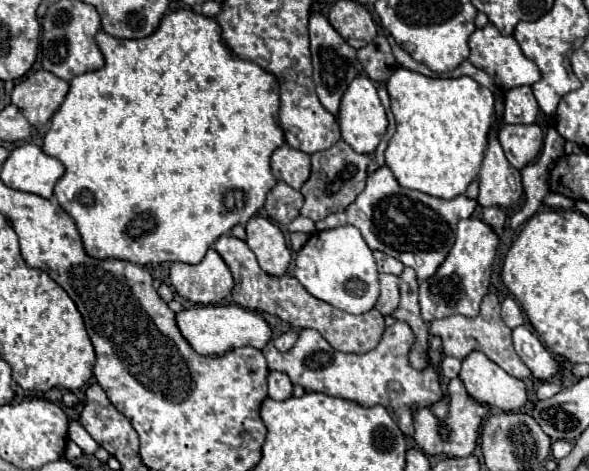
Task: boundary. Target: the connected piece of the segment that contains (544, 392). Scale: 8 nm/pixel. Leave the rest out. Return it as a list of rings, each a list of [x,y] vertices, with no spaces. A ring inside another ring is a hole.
[[[549,381],[541,382],[541,385],[537,388],[536,395],[539,400],[548,399],[557,394],[561,388]]]

